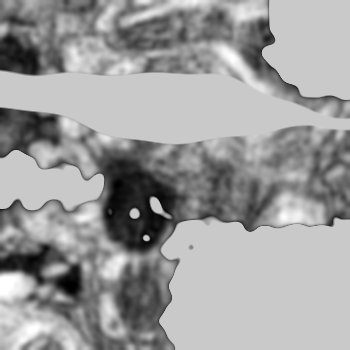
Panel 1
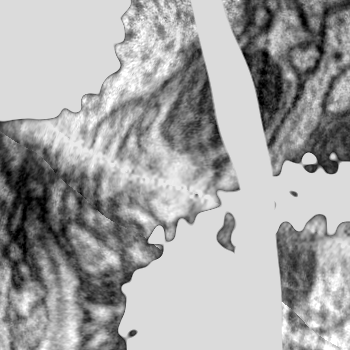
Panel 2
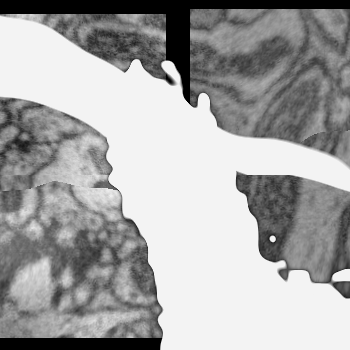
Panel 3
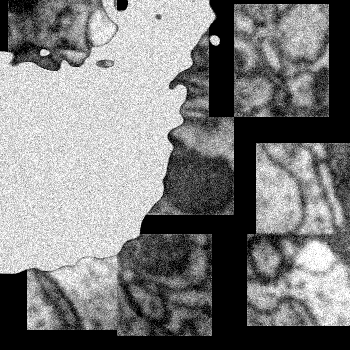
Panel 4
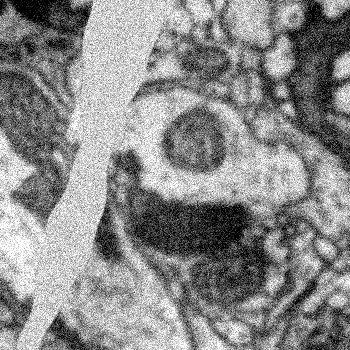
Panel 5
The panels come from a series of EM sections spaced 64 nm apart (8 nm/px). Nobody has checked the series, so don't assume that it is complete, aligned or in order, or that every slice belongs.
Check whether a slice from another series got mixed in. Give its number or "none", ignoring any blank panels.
2

